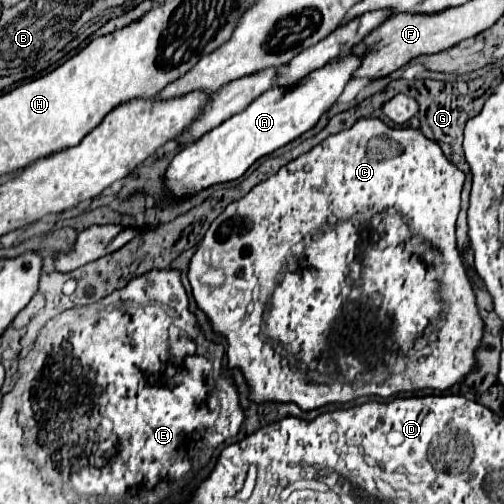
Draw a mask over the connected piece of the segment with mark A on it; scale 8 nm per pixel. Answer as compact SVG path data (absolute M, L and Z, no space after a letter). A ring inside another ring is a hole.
M347 53L343 57L337 57L335 61L329 61L327 67L317 69L315 73L309 73L307 77L303 77L303 81L299 81L299 85L293 85L291 89L283 89L281 85L275 85L269 91L265 91L261 97L257 97L245 111L229 117L221 125L217 125L215 129L211 129L209 133L205 133L195 145L183 147L173 157L173 161L171 161L171 165L169 165L167 173L165 173L165 181L167 181L169 191L173 195L177 195L177 197L187 197L187 195L193 195L193 193L209 187L209 185L233 181L233 179L241 177L259 157L277 151L279 147L291 143L293 139L297 139L299 135L303 135L305 131L309 131L319 121L319 117L339 99L339 95L343 93L345 85L353 77L355 69L359 69L361 59L363 59L363 55Z

